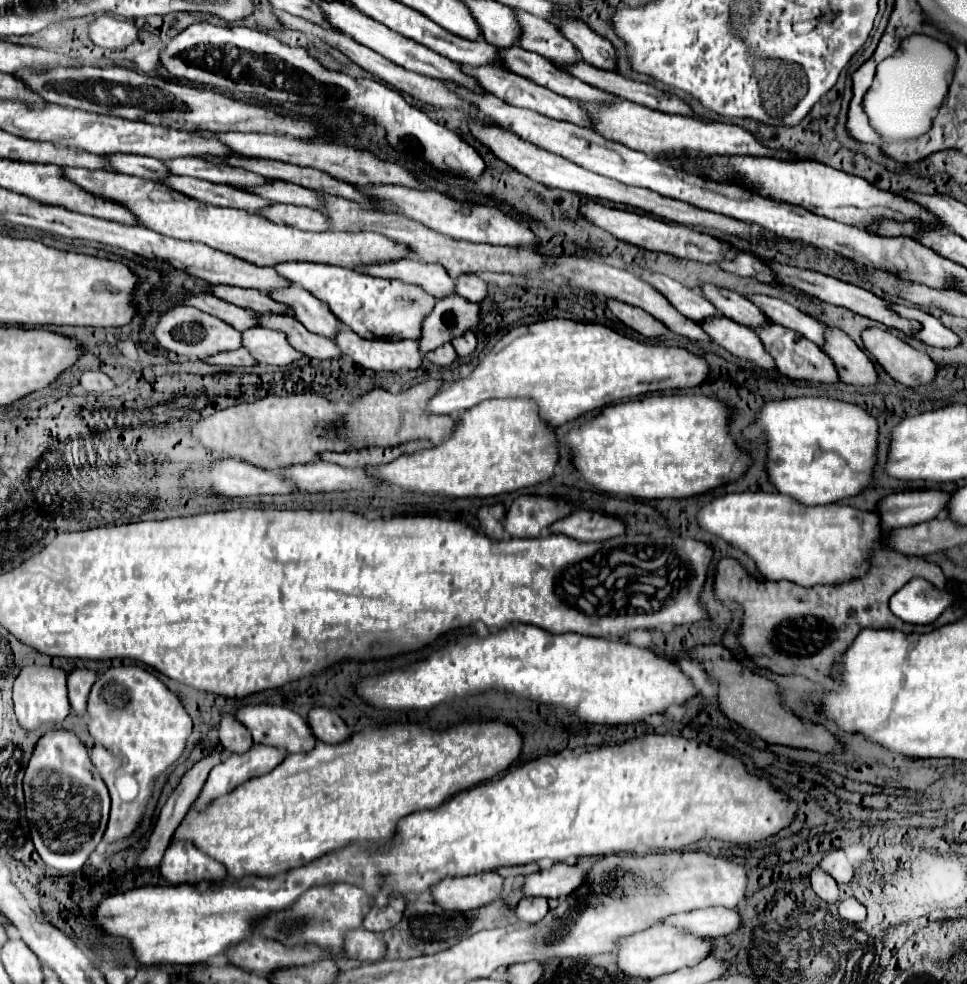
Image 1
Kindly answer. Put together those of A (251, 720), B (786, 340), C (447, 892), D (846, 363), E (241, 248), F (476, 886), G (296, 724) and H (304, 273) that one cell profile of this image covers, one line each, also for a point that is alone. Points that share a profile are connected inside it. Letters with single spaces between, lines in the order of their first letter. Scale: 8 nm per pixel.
A G
B
C F
D
E
H

